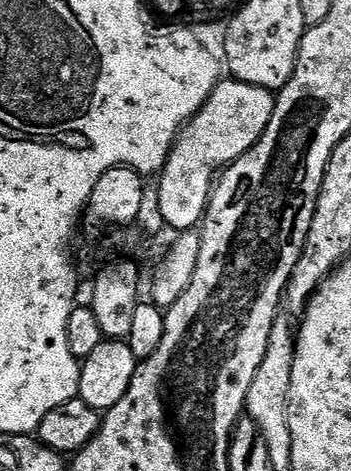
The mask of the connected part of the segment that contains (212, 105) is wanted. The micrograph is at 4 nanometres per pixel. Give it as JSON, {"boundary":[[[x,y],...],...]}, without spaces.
{"boundary":[[[227,77],[209,93],[199,112],[184,123],[157,179],[161,216],[171,231],[191,233],[202,224],[217,173],[236,163],[265,133],[276,98],[276,92]]]}

